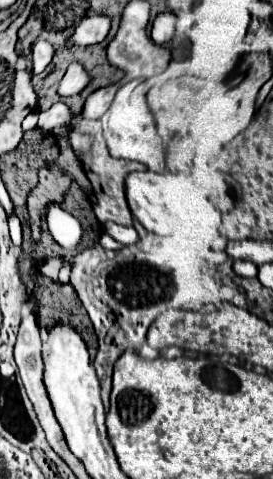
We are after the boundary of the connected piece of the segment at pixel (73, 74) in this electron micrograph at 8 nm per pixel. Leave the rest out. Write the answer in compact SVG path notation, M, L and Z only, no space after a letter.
M71 63L65 77L59 83L59 95L61 97L77 95L87 83L89 83L89 75L85 73L85 69L79 63Z

